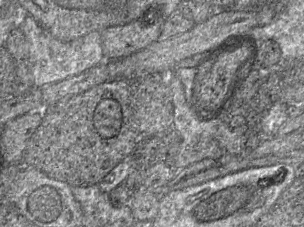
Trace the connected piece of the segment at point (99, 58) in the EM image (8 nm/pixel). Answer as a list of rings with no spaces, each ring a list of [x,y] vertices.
[[[32,16],[26,17],[20,29],[28,43],[30,72],[35,87],[43,87],[79,75],[105,61],[101,31],[93,31],[76,40],[62,42],[46,31]]]

